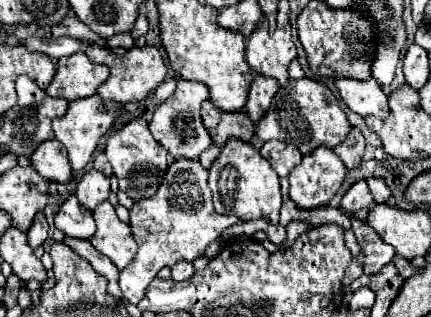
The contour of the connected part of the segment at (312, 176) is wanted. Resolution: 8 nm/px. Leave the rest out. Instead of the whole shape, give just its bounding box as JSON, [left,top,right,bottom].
[289,146,347,210]

